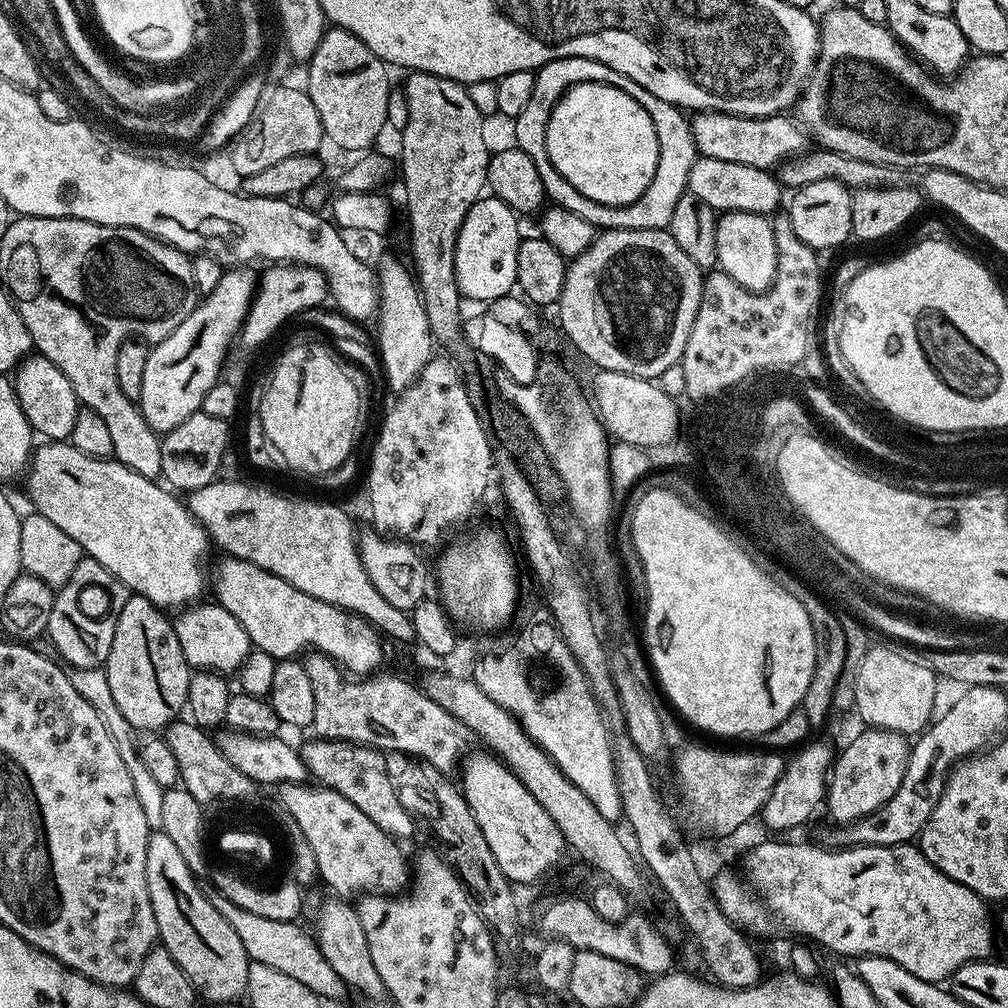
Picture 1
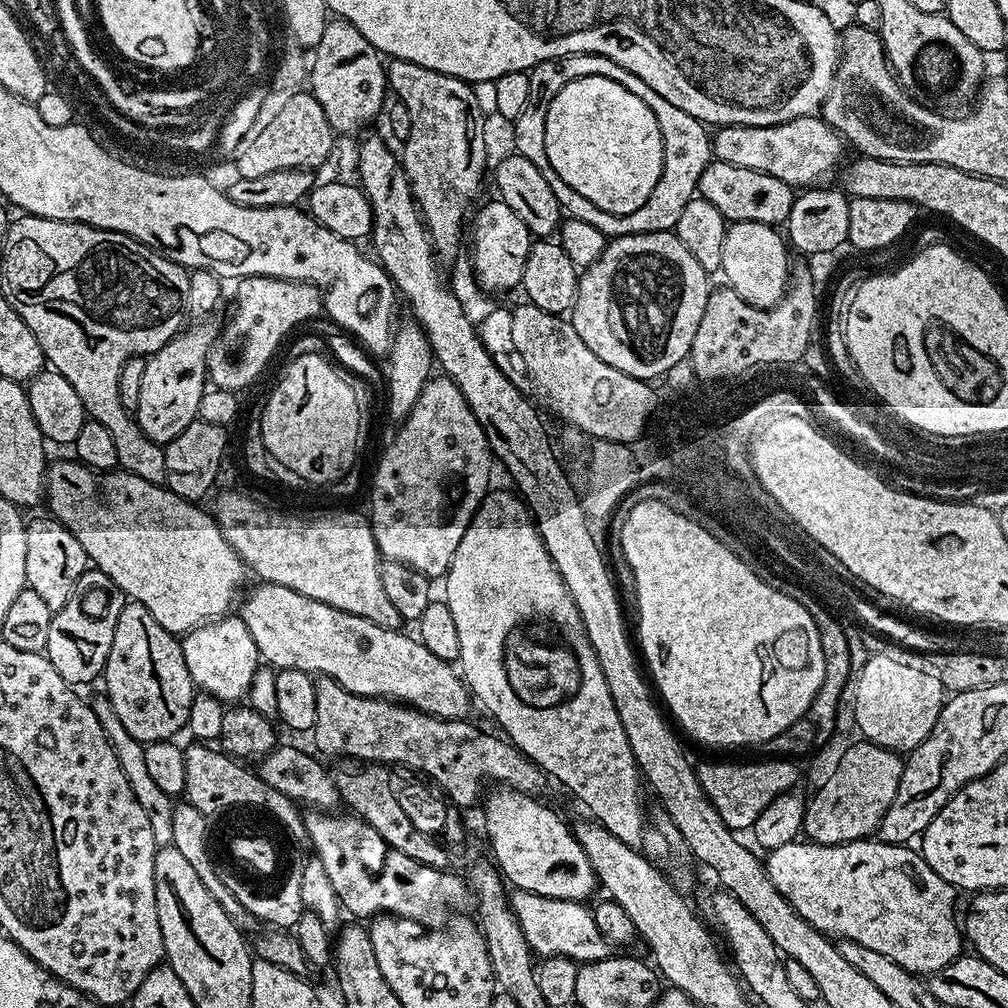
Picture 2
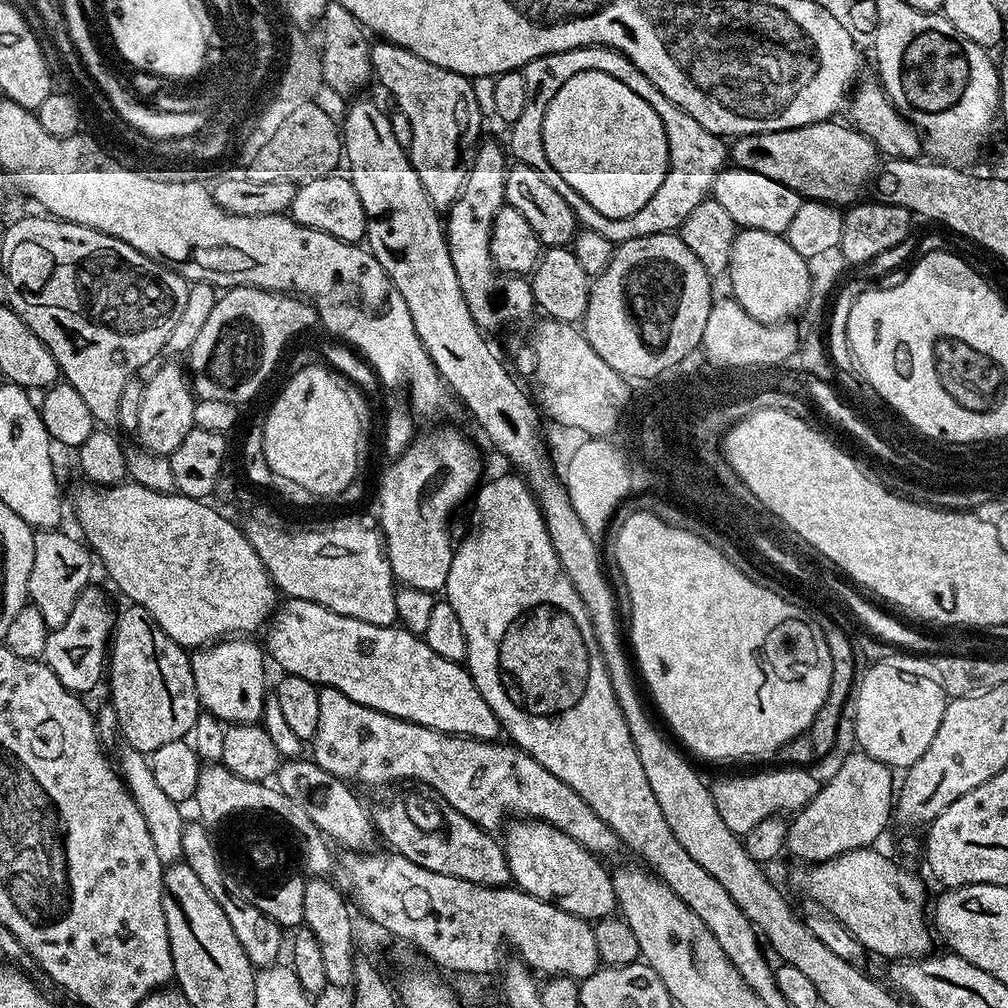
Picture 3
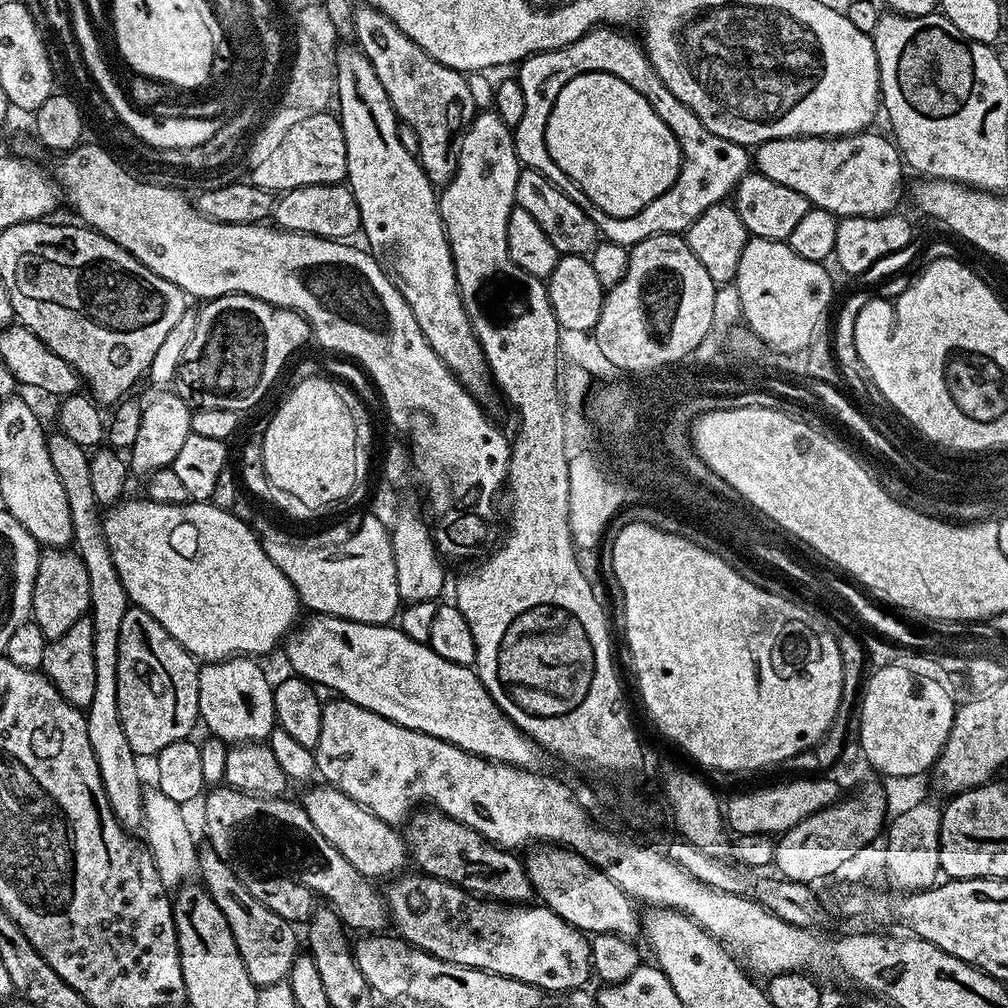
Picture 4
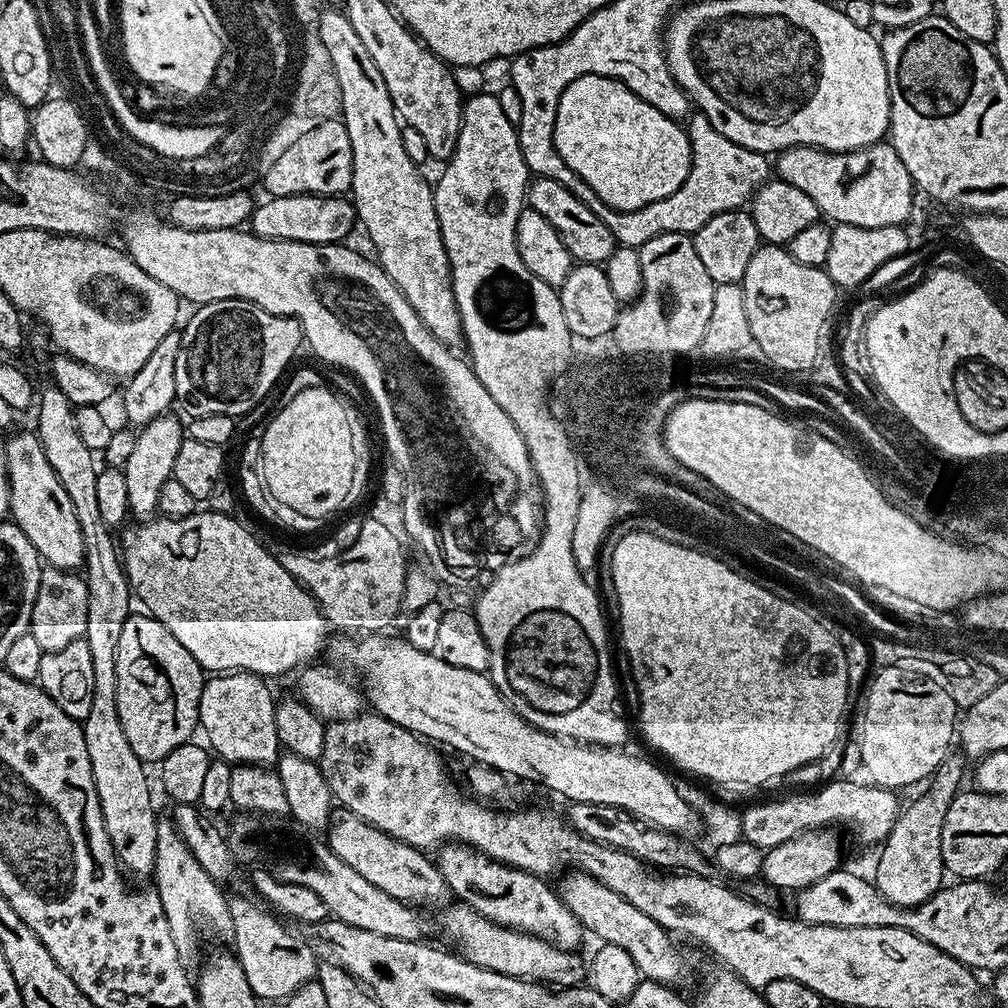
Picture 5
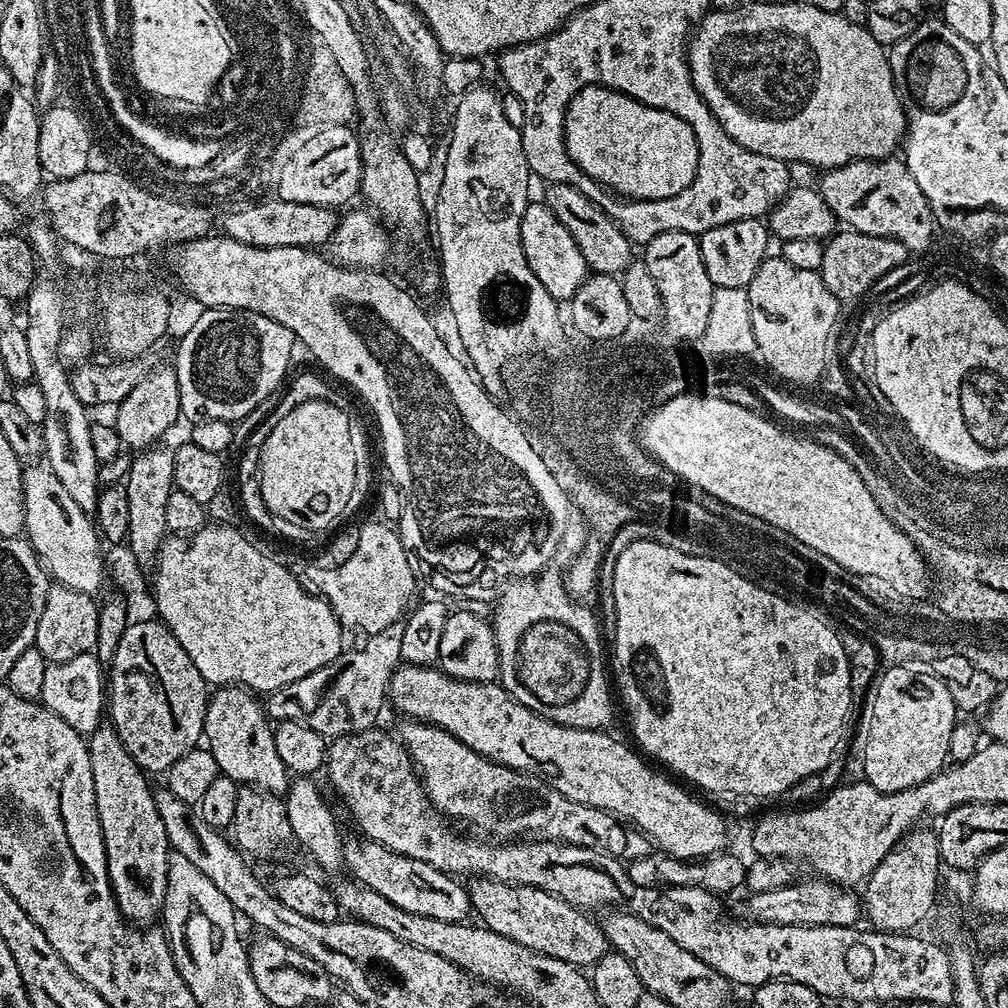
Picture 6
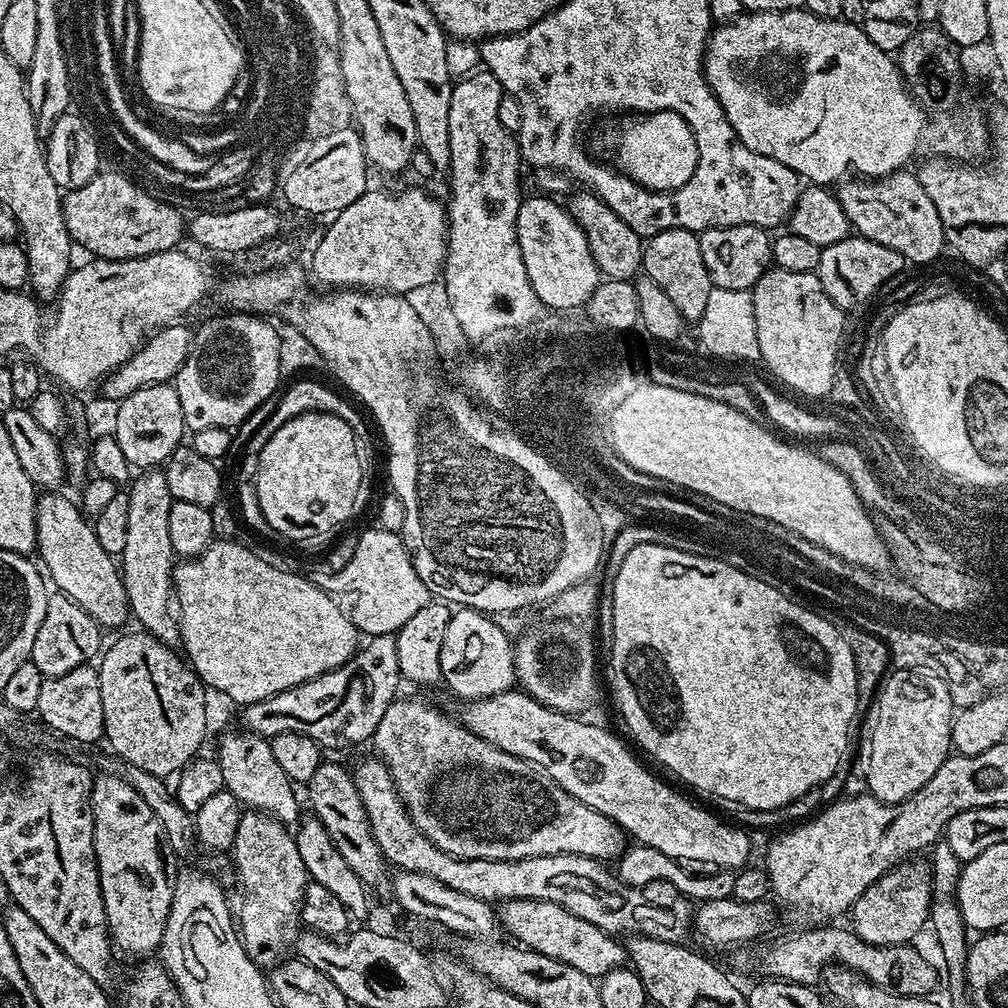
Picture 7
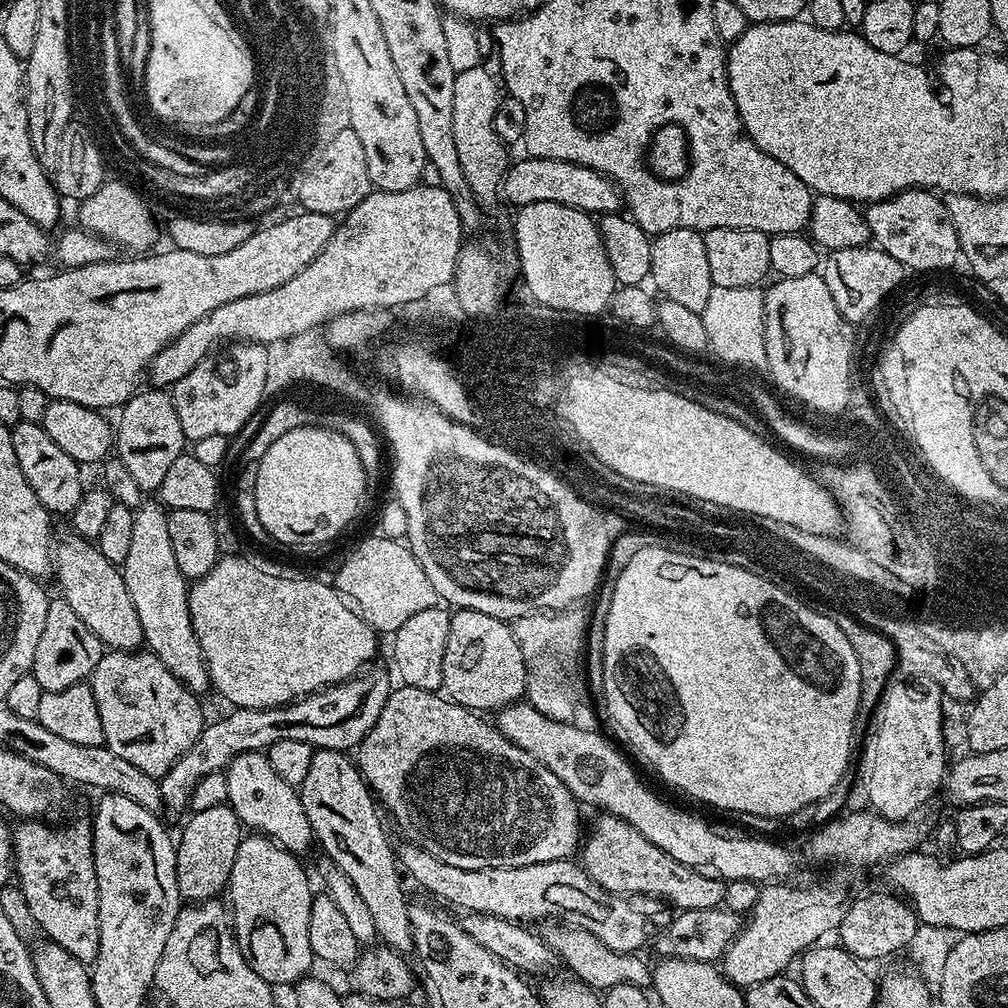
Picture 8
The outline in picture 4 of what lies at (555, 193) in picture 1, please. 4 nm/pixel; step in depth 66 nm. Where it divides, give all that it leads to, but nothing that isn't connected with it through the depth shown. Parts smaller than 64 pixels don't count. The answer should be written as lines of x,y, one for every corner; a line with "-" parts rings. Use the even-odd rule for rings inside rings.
608,26
594,28
573,44
549,52
539,52
520,61
518,79
526,106
522,109
522,119
512,128
512,141
521,165
542,174
550,183
558,186
562,194
578,202
582,210
586,210
590,222
594,222
597,233
607,243
631,246
663,232
687,233
688,227
694,222
694,218
698,218
698,214
710,210
710,206
725,203
726,198
735,193
740,180
750,171
750,152
745,145
718,138
718,134
710,134
710,130
702,126
700,119
685,104
678,102
678,98
674,98
670,90
666,90
662,78
658,78
639,39
632,37
631,40
630,37
619,36
616,32
619,31
-
581,72
608,72
629,83
638,94
646,98
646,102
653,107
680,142
683,156
680,176
668,192
654,198
632,217
614,218
600,210
594,202
588,200
583,190
555,165
554,159
550,158
547,152
544,135
555,99
558,98
559,91

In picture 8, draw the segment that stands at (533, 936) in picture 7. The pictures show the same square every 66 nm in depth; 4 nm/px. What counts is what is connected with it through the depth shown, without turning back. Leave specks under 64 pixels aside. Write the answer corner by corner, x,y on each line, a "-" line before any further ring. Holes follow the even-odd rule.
556,922
549,932
543,933
544,941
551,946
556,953
556,959
561,965
565,964
567,971
575,979
589,984
597,990
607,990
619,984
638,986
645,990
652,986
652,968
650,964
636,952
616,952
609,946
607,940
600,940
590,930
579,926
573,926
568,922

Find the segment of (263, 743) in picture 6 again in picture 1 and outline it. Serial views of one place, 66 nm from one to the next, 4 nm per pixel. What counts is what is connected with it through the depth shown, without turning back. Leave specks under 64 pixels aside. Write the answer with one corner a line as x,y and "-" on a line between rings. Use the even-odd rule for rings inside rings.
197,602
185,607
175,617
174,627
178,634
178,646
182,646
182,654
186,658
189,669
203,670
210,673
239,673
246,662
249,652
253,651
252,639
242,630
242,622
215,602

